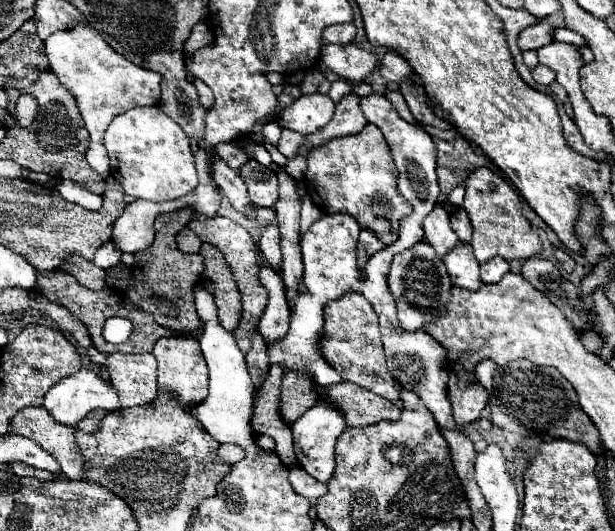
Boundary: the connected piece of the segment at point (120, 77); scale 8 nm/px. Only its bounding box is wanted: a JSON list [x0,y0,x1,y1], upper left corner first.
[46,26,161,178]

